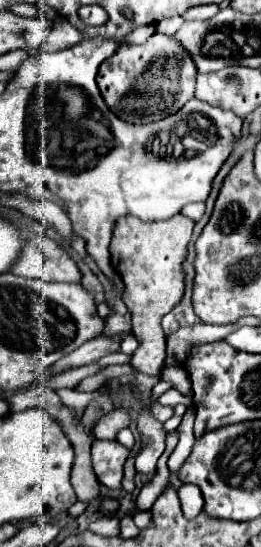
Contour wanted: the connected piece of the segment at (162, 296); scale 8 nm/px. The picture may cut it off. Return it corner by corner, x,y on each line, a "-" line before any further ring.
176,213
166,221
140,221
126,215
114,223
110,241
110,263
124,281
128,293
124,303
132,313
132,331
140,341
140,347
132,355
132,365
146,375
158,377
166,359
166,341
160,327
160,319
180,303
184,295
184,261
188,255
188,243
192,237
194,221

